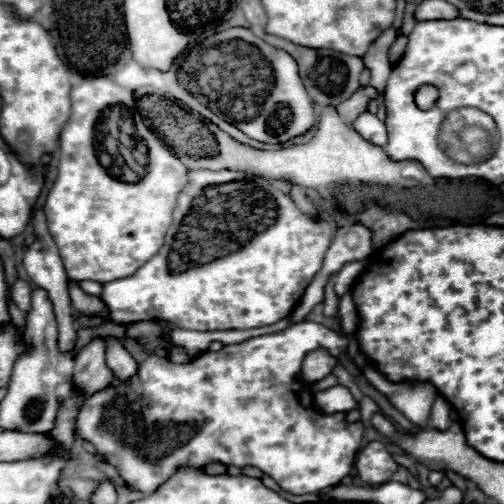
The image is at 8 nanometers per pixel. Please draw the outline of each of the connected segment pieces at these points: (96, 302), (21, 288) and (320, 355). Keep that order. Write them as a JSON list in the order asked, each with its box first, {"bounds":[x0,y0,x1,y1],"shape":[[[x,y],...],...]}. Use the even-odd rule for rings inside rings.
[{"bounds":[68,282,104,314],"shape":[[[68,282],[68,294],[72,300],[72,308],[82,314],[100,314],[104,312],[104,304],[98,296],[90,296],[80,290],[76,282]]]},{"bounds":[10,280,32,312],"shape":[[[16,280],[14,286],[10,288],[12,300],[18,304],[18,308],[22,312],[30,310],[30,298],[32,298],[32,286],[26,280]]]},{"bounds":[302,350,336,384],"shape":[[[314,350],[310,352],[302,362],[302,380],[308,384],[314,384],[328,376],[336,364],[336,358],[332,358],[326,350]]]}]

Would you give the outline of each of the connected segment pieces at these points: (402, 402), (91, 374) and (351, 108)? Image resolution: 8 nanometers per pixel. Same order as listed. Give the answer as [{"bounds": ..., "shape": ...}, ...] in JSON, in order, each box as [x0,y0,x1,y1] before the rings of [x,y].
[{"bounds":[362,366,438,428],"shape":[[[366,366],[362,370],[362,374],[414,426],[418,426],[418,428],[428,426],[430,410],[438,396],[438,392],[436,392],[436,388],[432,388],[432,384],[392,384],[374,366]]]},{"bounds":[72,338,112,394],"shape":[[[94,338],[76,354],[76,364],[72,372],[72,384],[76,394],[96,394],[110,386],[112,370],[106,366],[106,342]]]},{"bounds":[338,86,378,124],"shape":[[[366,86],[366,88],[358,88],[356,96],[350,96],[348,100],[344,100],[344,104],[340,104],[338,114],[340,114],[340,116],[350,124],[350,122],[360,114],[360,112],[366,110],[368,100],[370,100],[370,98],[376,98],[376,96],[378,96],[376,90],[370,88],[370,86]]]}]

